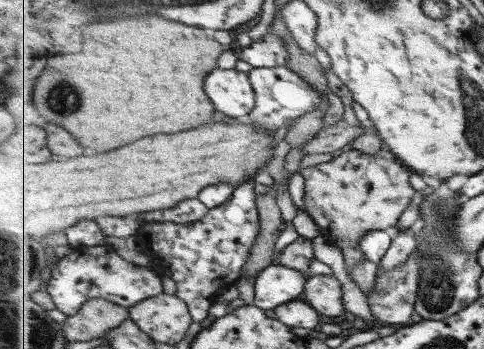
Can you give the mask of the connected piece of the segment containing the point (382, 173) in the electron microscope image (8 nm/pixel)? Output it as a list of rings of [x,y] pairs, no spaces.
[[[352,149],[299,173],[305,179],[306,212],[319,226],[321,236],[341,250],[348,269],[368,260],[360,247],[365,234],[375,230],[394,231],[419,193],[409,183],[406,165],[387,152],[370,154]]]

